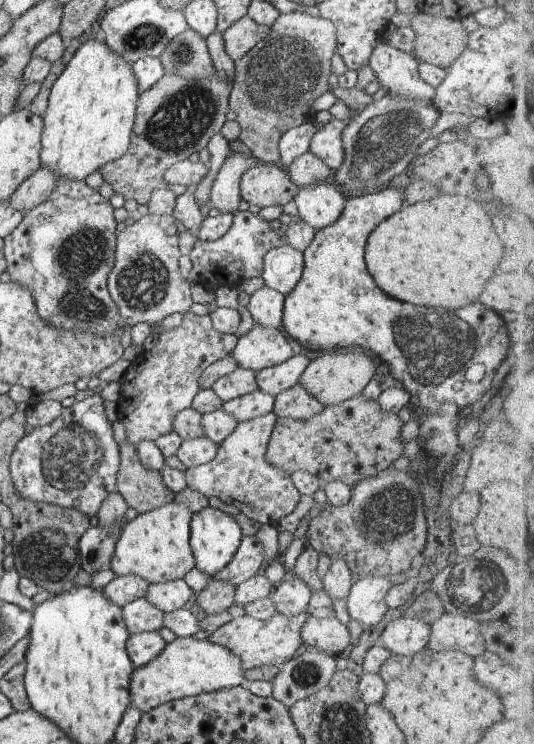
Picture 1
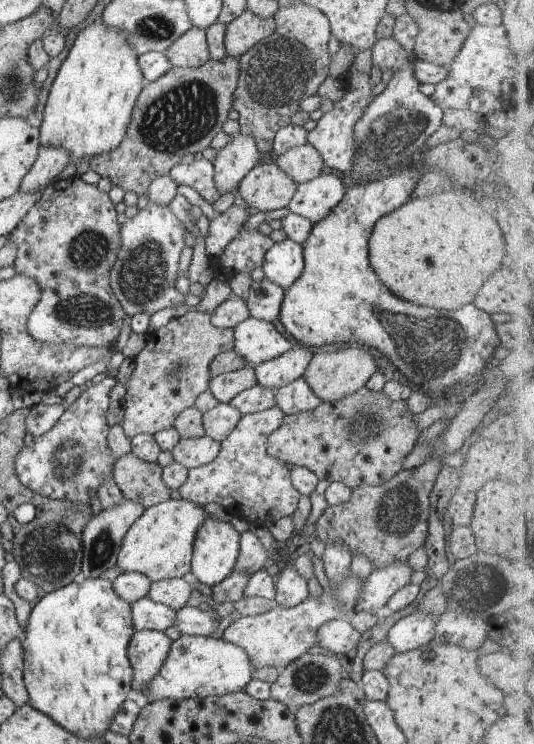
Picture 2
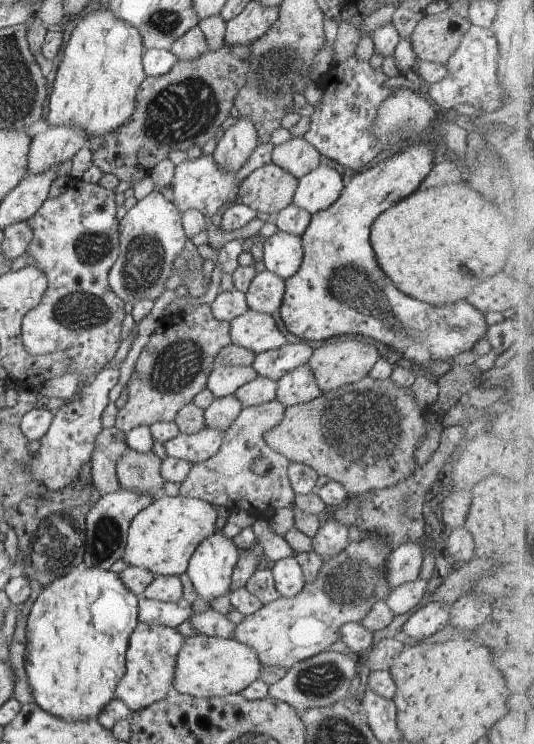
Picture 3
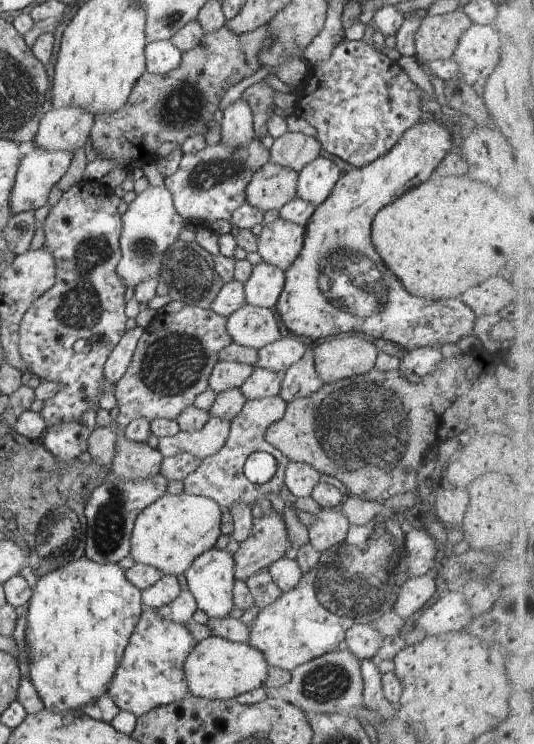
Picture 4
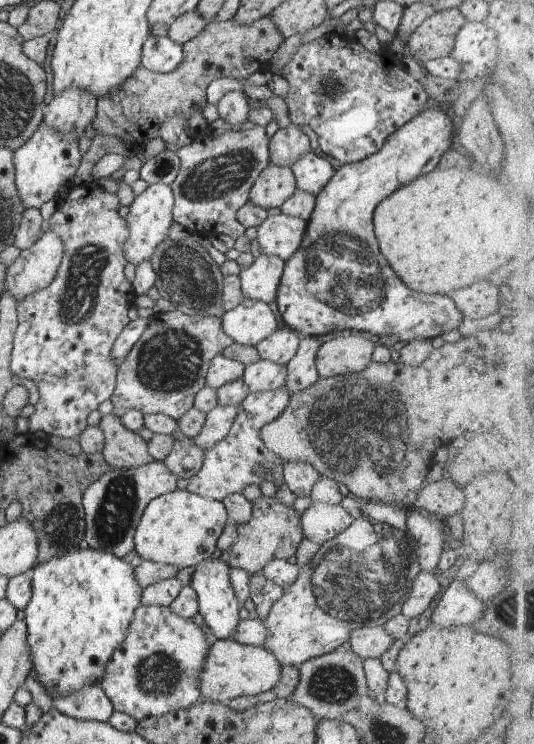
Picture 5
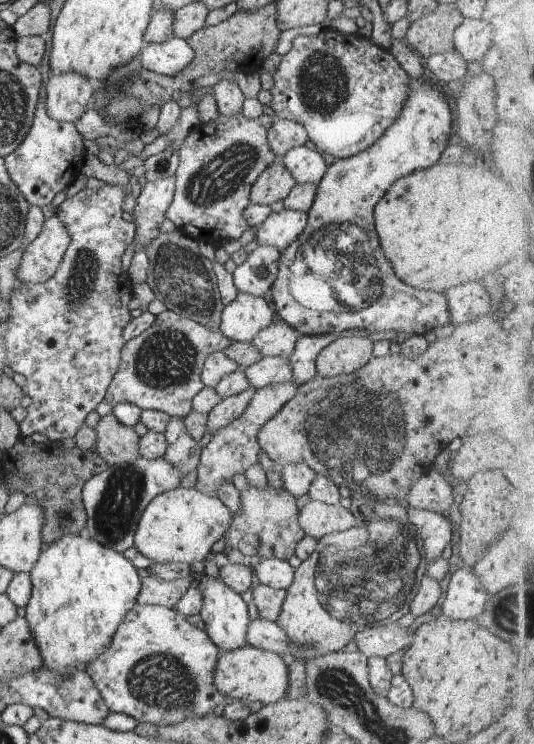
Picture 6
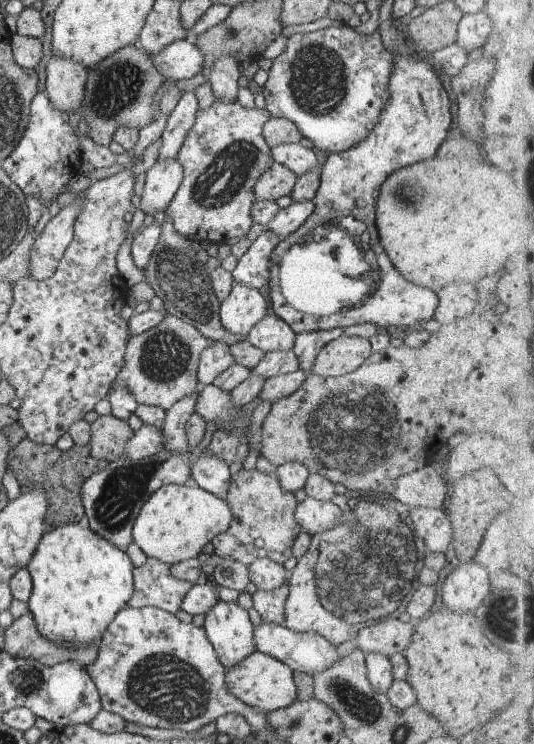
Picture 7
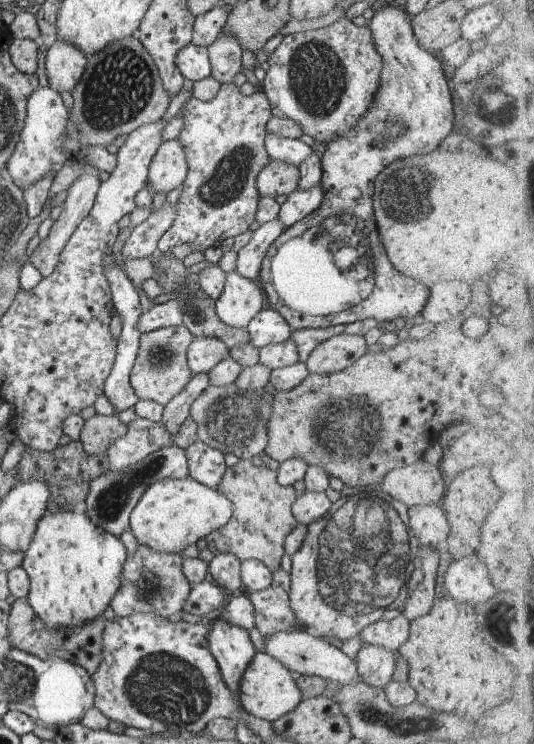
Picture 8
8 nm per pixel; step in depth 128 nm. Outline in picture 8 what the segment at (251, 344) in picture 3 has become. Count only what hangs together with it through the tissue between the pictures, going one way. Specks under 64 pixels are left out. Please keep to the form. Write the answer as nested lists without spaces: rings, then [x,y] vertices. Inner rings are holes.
[[[238,271],[227,272],[222,294],[214,301],[214,311],[224,324],[247,328],[264,306],[264,294],[258,286]]]

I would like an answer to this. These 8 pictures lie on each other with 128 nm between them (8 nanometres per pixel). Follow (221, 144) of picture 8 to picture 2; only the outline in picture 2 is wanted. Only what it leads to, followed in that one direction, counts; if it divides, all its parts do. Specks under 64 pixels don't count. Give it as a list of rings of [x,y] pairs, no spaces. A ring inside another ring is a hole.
[[[208,159],[195,160],[191,164],[178,163],[172,167],[169,175],[177,185],[194,188],[211,205],[221,196],[214,180],[213,162]]]

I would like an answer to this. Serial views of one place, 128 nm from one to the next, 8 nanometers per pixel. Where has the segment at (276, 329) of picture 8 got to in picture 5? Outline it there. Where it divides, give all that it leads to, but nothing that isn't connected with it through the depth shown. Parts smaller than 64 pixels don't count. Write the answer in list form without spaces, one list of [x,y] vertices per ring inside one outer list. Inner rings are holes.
[[[290,328],[277,329],[255,346],[261,359],[286,366],[296,355],[301,337]]]

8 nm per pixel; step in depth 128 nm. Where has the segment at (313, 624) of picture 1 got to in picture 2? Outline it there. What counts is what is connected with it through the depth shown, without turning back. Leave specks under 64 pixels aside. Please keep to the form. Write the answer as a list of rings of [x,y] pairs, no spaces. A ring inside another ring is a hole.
[[[343,617],[328,620],[326,624],[322,624],[321,628],[318,628],[318,632],[316,632],[316,638],[318,638],[316,644],[325,648],[329,654],[349,659],[355,652],[358,642],[360,642],[361,633],[352,626],[349,617]]]

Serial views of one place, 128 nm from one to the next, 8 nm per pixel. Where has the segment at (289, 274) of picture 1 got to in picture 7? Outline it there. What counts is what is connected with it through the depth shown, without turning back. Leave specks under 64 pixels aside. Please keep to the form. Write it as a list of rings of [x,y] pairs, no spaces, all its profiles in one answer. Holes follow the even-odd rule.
[[[314,201],[292,202],[288,207],[279,209],[276,216],[265,225],[264,230],[274,232],[280,240],[288,238],[308,220],[313,213]]]

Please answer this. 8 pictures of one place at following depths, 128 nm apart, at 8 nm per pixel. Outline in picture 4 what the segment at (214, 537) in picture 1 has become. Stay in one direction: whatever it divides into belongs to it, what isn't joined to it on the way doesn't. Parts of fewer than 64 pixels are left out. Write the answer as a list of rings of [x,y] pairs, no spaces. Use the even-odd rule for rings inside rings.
[[[216,546],[206,550],[204,554],[200,554],[190,568],[186,570],[189,591],[194,595],[197,602],[197,608],[204,610],[209,618],[214,620],[222,620],[228,618],[233,601],[233,588],[235,585],[235,562],[234,554],[228,552],[226,548],[219,549]]]

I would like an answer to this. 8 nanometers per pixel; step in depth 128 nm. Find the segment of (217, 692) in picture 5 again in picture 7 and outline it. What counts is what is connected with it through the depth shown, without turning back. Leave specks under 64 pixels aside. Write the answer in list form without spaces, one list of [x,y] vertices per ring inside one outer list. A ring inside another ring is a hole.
[[[254,651],[232,668],[226,668],[226,688],[230,694],[255,709],[270,712],[290,706],[299,696],[293,670],[275,657]]]

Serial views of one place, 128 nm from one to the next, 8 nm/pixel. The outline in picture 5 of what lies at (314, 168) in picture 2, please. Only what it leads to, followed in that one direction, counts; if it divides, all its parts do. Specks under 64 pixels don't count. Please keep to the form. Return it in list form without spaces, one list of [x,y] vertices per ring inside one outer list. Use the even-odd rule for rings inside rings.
[[[289,124],[280,128],[269,140],[270,161],[274,165],[290,167],[304,153],[311,151],[309,138],[305,130]]]

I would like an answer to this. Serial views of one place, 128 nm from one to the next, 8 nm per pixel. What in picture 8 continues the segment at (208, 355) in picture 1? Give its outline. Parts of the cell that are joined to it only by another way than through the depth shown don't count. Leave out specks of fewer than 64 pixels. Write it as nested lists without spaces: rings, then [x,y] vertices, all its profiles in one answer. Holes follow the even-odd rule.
[[[183,324],[141,333],[136,360],[130,371],[130,384],[139,399],[151,400],[165,407],[186,388],[192,378],[188,366],[188,346],[192,340],[193,334]]]

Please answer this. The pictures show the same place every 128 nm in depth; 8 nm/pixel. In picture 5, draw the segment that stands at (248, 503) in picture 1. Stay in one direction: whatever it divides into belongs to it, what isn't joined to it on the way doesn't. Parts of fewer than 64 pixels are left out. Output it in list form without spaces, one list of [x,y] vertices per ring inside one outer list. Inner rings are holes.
[[[285,386],[270,391],[250,393],[249,396],[246,396],[227,436],[216,443],[213,448],[205,450],[203,466],[189,480],[187,490],[204,498],[222,501],[226,496],[235,493],[241,494],[246,486],[260,485],[266,476],[262,473],[255,473],[257,469],[269,470],[276,464],[284,465],[280,458],[266,449],[261,442],[259,431],[282,415],[289,404],[289,396]]]

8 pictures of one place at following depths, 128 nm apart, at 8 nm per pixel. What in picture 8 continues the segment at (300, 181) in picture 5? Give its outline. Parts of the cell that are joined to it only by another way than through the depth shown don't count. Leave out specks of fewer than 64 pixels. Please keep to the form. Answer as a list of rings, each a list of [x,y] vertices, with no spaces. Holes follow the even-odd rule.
[[[272,132],[266,133],[265,147],[271,160],[286,162],[286,164],[292,164],[292,166],[297,167],[299,167],[313,151],[313,148],[300,141],[300,139],[282,138],[282,136],[272,134]]]

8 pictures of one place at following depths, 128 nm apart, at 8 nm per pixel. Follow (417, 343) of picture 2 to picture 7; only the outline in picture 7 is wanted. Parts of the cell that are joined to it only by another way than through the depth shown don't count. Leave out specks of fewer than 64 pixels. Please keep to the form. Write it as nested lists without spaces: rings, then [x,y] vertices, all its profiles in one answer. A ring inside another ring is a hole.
[[[393,54],[394,68],[388,84],[388,102],[380,114],[380,122],[372,128],[370,136],[350,150],[330,154],[323,165],[319,166],[321,180],[316,196],[313,198],[314,210],[308,220],[288,238],[283,238],[270,255],[270,300],[272,310],[297,335],[298,333],[325,331],[372,322],[376,326],[389,328],[398,326],[407,328],[434,319],[438,308],[438,294],[431,288],[415,285],[403,277],[394,268],[384,247],[380,244],[375,223],[375,199],[380,187],[388,176],[416,164],[429,161],[436,156],[436,151],[450,128],[450,103],[448,94],[440,82],[439,72],[434,69],[428,57],[402,56]]]

